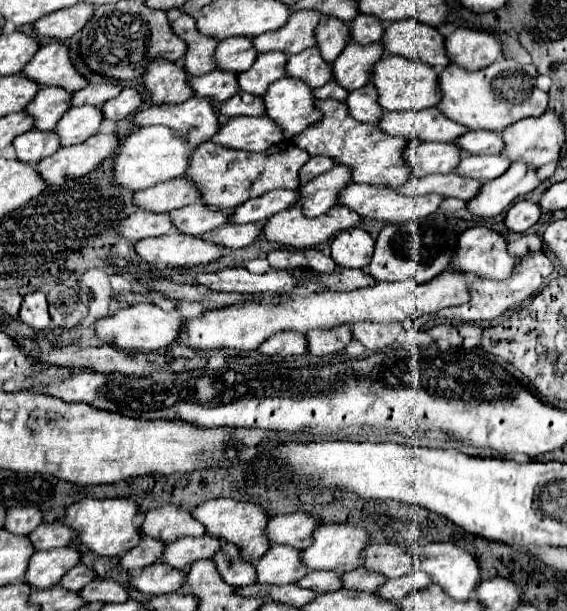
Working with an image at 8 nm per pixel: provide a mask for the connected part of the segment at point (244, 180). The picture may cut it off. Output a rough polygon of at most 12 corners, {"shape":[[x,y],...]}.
{"shape":[[209,140],[185,178],[229,212],[277,188],[297,190],[307,152],[255,154]]}

